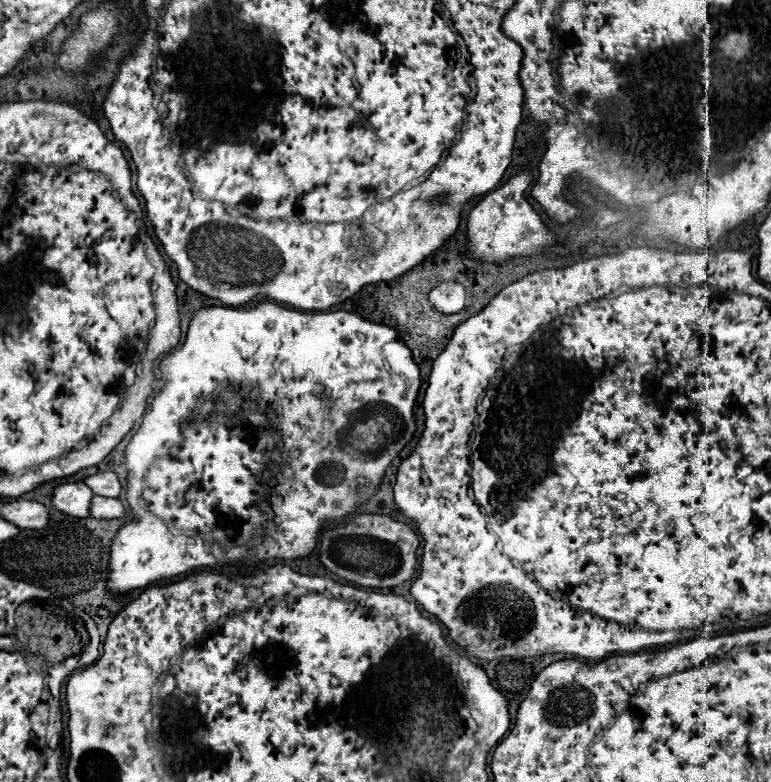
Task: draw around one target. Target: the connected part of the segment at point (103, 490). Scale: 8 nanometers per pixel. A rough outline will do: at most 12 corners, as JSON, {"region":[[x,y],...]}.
{"region":[[97,472],[83,482],[93,494],[119,496],[115,472]]}

